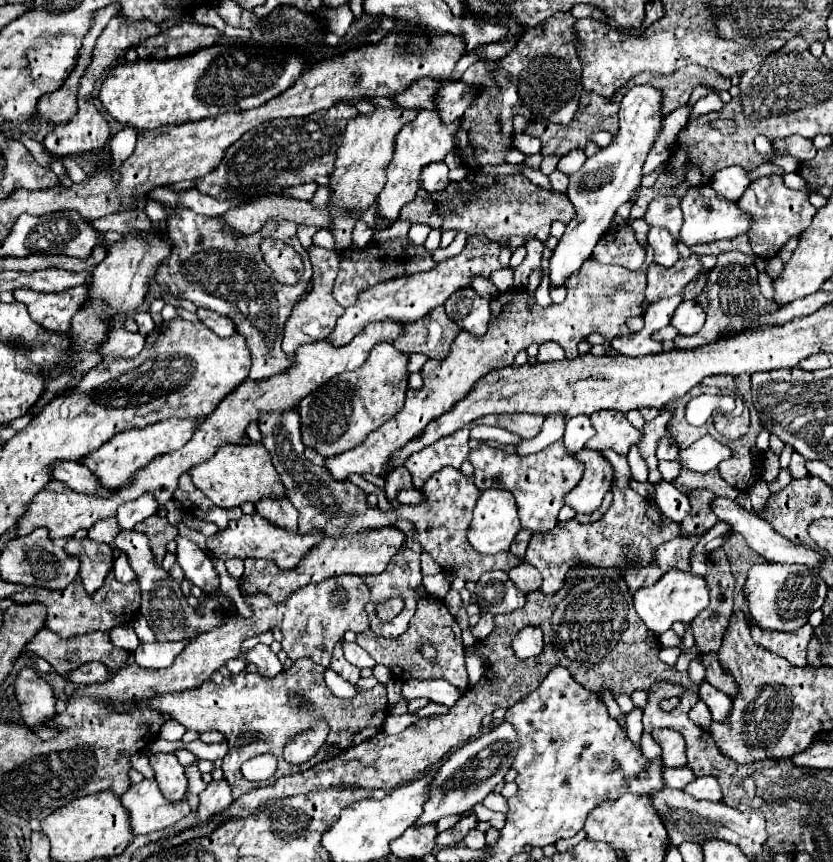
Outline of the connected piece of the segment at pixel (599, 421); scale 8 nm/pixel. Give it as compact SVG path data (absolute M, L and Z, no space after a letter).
M599 411L591 415L591 423L595 427L595 437L587 441L587 449L613 449L619 455L627 455L629 447L641 439L641 431L635 429L625 413L619 411Z

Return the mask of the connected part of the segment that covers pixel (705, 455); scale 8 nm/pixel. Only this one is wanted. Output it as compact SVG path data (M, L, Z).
M703 435L689 449L681 449L679 453L681 467L697 471L697 473L709 473L711 469L715 469L721 461L729 457L733 457L733 449L719 443L711 435Z

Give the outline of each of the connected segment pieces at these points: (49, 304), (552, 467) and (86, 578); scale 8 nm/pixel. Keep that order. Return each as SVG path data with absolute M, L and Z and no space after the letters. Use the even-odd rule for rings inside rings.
M79 285L61 293L41 293L33 289L15 289L15 301L29 307L31 319L47 331L67 333L71 319L89 301L89 287Z
M555 441L553 445L545 447L543 451L529 455L529 457L519 457L519 455L509 455L501 449L493 449L487 445L481 445L471 451L469 455L473 467L475 467L475 485L485 491L485 489L505 489L511 491L517 503L521 527L527 529L529 533L547 533L555 529L559 523L557 513L565 505L563 497L581 481L583 477L583 463L575 461L573 455L569 455L563 449L563 441Z
M85 537L81 541L67 539L65 551L71 553L73 557L79 557L81 561L79 577L85 585L85 591L89 595L95 593L103 585L107 573L113 569L113 547Z

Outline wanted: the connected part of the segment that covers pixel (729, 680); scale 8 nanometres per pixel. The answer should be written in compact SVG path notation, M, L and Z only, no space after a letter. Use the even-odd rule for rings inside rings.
M707 653L707 655L703 655L699 661L703 661L705 679L707 679L715 689L727 693L729 697L735 697L735 693L737 693L737 683L735 683L735 679L733 679L731 675L727 675L727 673L721 669L715 653Z

